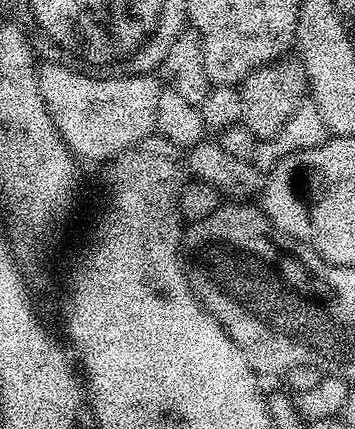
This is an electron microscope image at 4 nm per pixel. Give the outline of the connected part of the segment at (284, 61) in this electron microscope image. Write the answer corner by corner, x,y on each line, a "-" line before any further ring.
282,57
252,71
239,85
239,90
243,97
241,122
260,141
275,137
275,133
279,133
279,129
283,129
283,125
291,121
291,113
295,113
295,109
306,102
309,78
300,58

